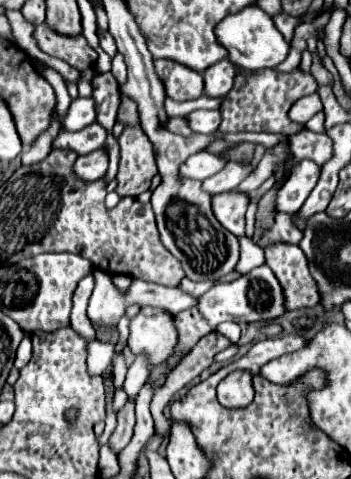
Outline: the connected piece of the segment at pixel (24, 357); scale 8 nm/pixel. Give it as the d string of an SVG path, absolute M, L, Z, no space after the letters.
M26 336L22 342L20 342L20 346L18 346L18 354L16 354L16 368L20 370L20 368L24 368L28 362L30 362L30 358L32 358L32 344L30 344L30 338Z

